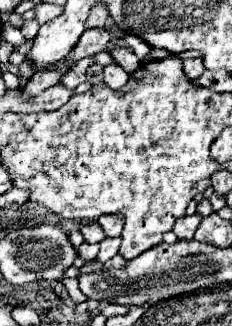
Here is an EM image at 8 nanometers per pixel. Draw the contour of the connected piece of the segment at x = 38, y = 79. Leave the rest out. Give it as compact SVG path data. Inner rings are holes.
M64 67L64 69L52 69L52 71L38 71L38 73L34 73L34 75L30 77L30 81L26 83L26 87L24 87L22 91L24 91L26 95L38 95L38 93L42 93L44 89L56 85L56 83L60 81L60 75L66 73L66 69L68 69L68 67Z

